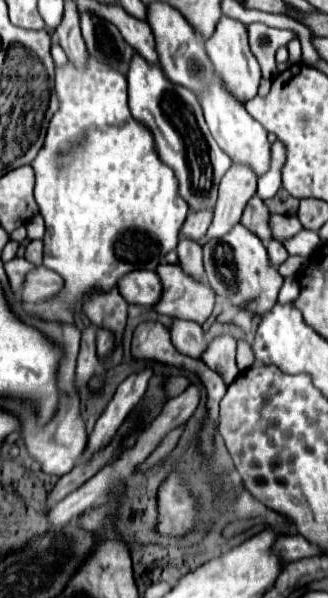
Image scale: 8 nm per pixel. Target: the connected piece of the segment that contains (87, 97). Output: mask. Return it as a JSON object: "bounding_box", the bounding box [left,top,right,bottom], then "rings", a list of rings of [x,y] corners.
{"bounding_box":[31,56,189,322],"rings":[[[87,56],[87,62],[83,68],[77,68],[71,60],[65,66],[55,66],[55,92],[59,98],[59,110],[55,112],[55,116],[51,118],[51,126],[47,128],[47,138],[45,138],[45,146],[41,148],[41,152],[37,154],[37,158],[31,162],[33,170],[35,170],[35,200],[39,204],[41,216],[45,218],[45,258],[43,258],[43,266],[49,270],[55,270],[57,274],[63,276],[65,286],[63,290],[51,298],[49,302],[37,304],[33,308],[35,314],[39,314],[45,320],[63,320],[63,322],[73,322],[73,310],[75,310],[75,298],[83,298],[85,294],[89,294],[93,288],[101,288],[101,290],[111,290],[113,286],[117,286],[117,282],[133,270],[155,270],[159,266],[159,262],[165,258],[167,252],[171,252],[177,246],[177,238],[179,238],[179,230],[187,218],[189,206],[185,204],[185,200],[179,196],[179,180],[175,176],[175,172],[161,162],[157,148],[155,148],[155,140],[151,130],[137,122],[127,106],[127,80],[121,72],[113,72],[113,68],[109,68],[109,64],[101,64],[99,60],[93,60],[91,56]]]}

